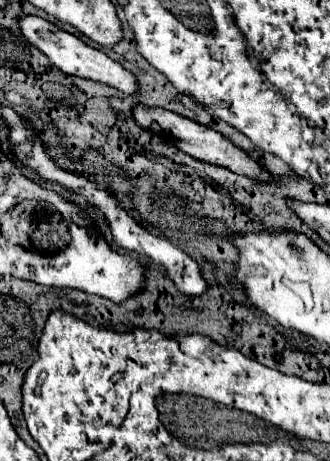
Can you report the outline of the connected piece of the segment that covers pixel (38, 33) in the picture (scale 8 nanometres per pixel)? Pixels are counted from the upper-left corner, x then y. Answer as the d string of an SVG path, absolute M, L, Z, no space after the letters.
M21 16L19 28L21 28L23 36L29 40L29 44L33 44L35 48L39 48L65 74L81 76L81 78L91 78L91 80L109 84L109 86L113 86L113 88L117 88L117 90L121 90L125 94L133 94L137 90L135 76L131 72L127 72L119 62L111 60L105 52L87 46L81 38L77 38L75 34L69 34L69 32L61 30L53 22L45 20L45 18L39 18L39 16Z

